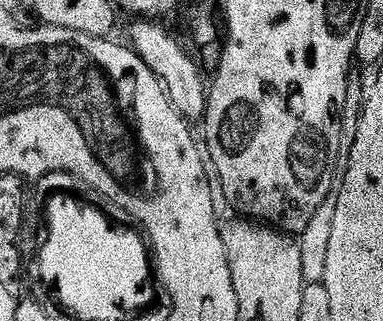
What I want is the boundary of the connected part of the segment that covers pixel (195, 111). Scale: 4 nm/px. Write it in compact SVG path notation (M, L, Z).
M134 21L130 27L129 46L148 65L148 69L160 73L162 86L166 89L166 95L178 114L187 120L201 120L206 113L206 96L208 94L208 83L202 80L202 71L198 63L182 48L182 43L158 21Z

